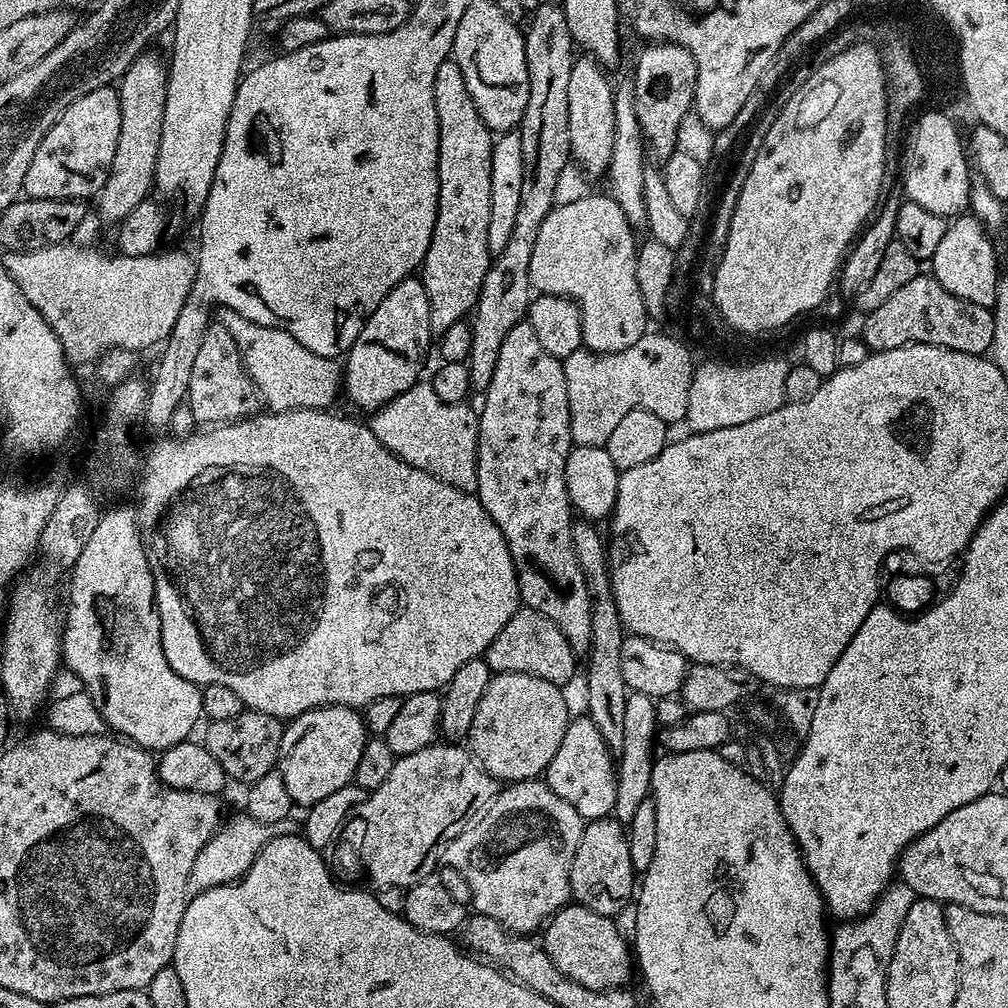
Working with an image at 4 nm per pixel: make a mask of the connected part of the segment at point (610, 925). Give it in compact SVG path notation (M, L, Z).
M569 902L552 915L551 920L543 925L544 952L574 982L590 990L605 992L607 988L625 987L634 976L634 952L624 941L622 933L616 929L617 921L611 916L603 916L586 906Z

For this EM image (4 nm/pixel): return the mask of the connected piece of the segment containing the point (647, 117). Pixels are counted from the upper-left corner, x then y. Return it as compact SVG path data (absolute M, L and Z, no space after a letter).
M652 42L640 52L636 60L636 78L631 81L634 90L634 114L638 116L640 135L646 141L649 153L657 156L660 162L668 159L671 152L677 151L678 130L682 122L689 119L696 102L696 79L698 78L698 66L690 54L688 48L671 42Z

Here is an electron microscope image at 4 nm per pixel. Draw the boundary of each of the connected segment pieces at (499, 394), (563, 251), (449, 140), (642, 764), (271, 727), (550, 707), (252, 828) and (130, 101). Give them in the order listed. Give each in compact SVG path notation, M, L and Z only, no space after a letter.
M527 322L522 324L516 324L514 330L510 330L510 334L506 334L505 341L502 342L502 350L498 350L498 362L494 366L494 378L490 378L490 386L487 392L483 393L482 400L484 405L478 408L479 415L479 428L477 430L477 486L475 488L475 495L479 496L482 506L486 510L486 514L490 514L490 518L498 526L498 530L502 530L502 534L506 538L506 546L510 550L510 558L514 562L516 567L516 576L520 581L518 582L518 590L520 591L521 605L530 610L534 610L538 614L542 614L546 618L550 618L550 622L554 622L554 626L558 626L558 630L562 630L562 634L566 634L566 642L570 642L570 650L574 650L574 654L577 658L587 657L590 651L590 610L592 609L592 603L590 602L590 594L587 593L586 581L582 576L582 569L578 564L578 558L575 557L574 546L571 542L571 528L574 521L574 509L572 507L571 500L568 499L568 487L566 486L566 458L571 454L574 443L571 438L571 418L570 418L570 400L567 398L567 384L566 374L564 373L564 366L561 360L554 354L546 354L546 350L538 342L538 337L534 334L534 326L530 326Z
M589 194L578 202L557 204L534 242L530 282L537 293L567 296L580 307L583 347L594 353L626 350L646 333L646 313L636 277L634 230L611 195Z
M451 58L444 60L438 66L438 74L434 74L434 106L440 127L440 201L434 234L418 278L424 283L430 302L430 326L433 333L439 334L475 309L486 270L492 263L486 233L490 231L490 158L494 136L482 122L470 90L466 90L462 70Z
M629 693L623 715L622 750L618 754L616 765L615 810L613 817L623 825L628 825L641 802L651 793L653 766L656 761L656 737L659 724L655 699L651 696Z
M245 710L234 714L234 718L214 720L207 726L209 728L202 737L203 746L214 754L214 759L218 761L218 766L222 766L229 781L237 780L241 786L247 786L262 778L262 774L275 769L278 746L282 746L284 733L284 724L278 717Z
M497 672L486 686L466 737L476 763L497 782L535 780L547 773L570 719L565 689L521 672Z
M241 814L228 821L217 829L210 842L199 851L191 866L190 875L187 878L187 892L189 897L197 896L214 886L231 884L239 880L248 872L254 858L260 853L269 841L280 836L294 836L299 833L300 824L295 817L282 819L281 822L260 823L252 816Z
M152 50L141 52L120 77L118 91L122 114L118 146L114 146L114 162L110 162L110 174L95 201L101 218L112 226L119 225L143 200L149 199L156 182L158 146L162 142L162 114L166 114L168 93L165 61L160 61Z

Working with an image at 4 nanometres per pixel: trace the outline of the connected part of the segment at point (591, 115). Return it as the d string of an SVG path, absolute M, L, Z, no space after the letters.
M584 54L573 59L568 84L570 105L571 159L589 174L607 173L610 166L610 150L614 150L614 84L608 81L599 60Z

